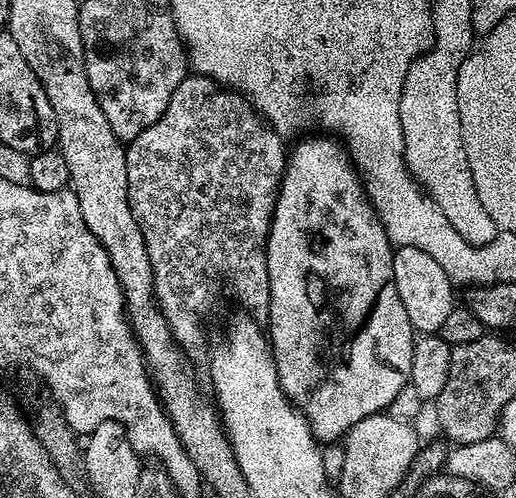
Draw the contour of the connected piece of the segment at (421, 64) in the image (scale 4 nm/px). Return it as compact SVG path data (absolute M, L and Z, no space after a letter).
M421 54L411 64L404 77L403 90L400 93L399 116L403 129L405 164L414 181L427 194L447 217L448 223L472 246L486 246L495 238L497 225L490 215L484 211L475 189L474 176L467 161L466 149L463 146L462 126L459 124L458 106L458 68L455 66L437 66L437 54L427 56Z

